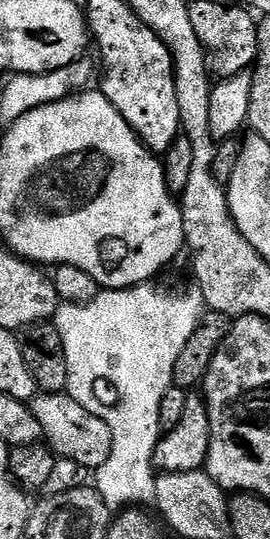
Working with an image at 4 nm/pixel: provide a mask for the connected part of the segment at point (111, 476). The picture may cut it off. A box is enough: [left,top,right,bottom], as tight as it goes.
[55,283,207,510]

